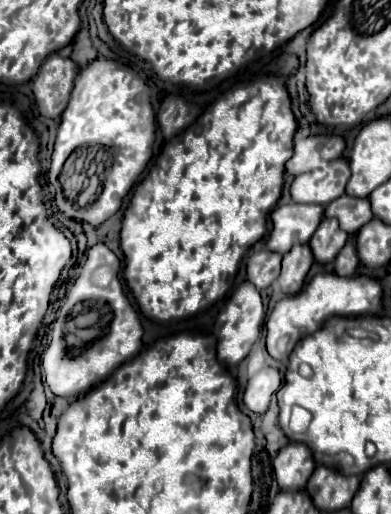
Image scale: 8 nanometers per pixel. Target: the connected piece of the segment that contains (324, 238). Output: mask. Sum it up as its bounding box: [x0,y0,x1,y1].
[310,218,350,264]

